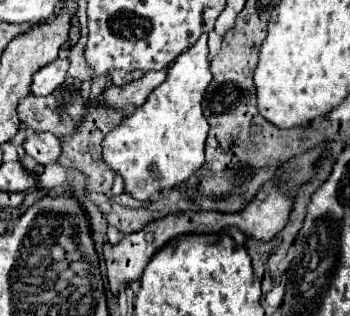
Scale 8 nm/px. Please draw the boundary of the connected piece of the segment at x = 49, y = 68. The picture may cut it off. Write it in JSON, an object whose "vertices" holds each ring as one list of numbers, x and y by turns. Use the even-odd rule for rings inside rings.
{"vertices":[[57,58,55,62,47,64,39,72,35,72,31,82,31,92,37,96,51,94,65,80,67,70,69,70,69,58]]}

